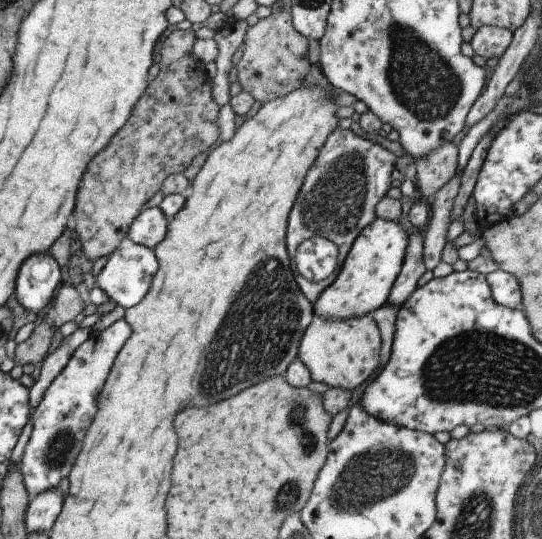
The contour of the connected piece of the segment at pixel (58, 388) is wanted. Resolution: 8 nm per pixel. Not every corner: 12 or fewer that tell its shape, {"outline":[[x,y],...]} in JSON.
{"outline":[[124,319],[91,333],[30,411],[30,499],[68,477]]}

